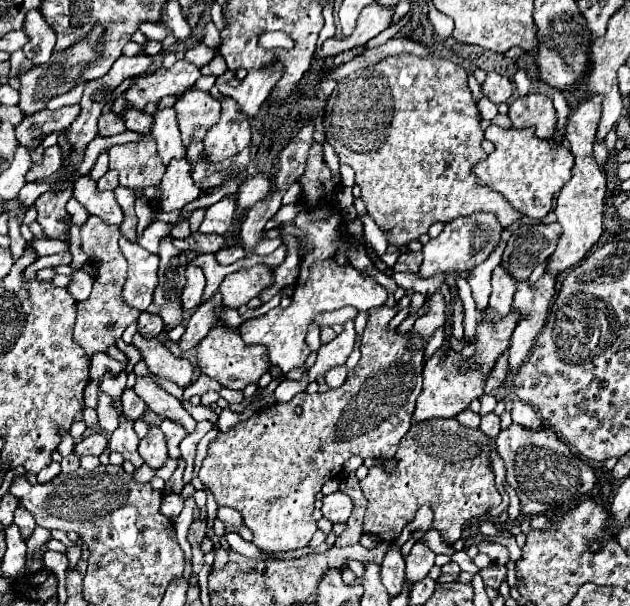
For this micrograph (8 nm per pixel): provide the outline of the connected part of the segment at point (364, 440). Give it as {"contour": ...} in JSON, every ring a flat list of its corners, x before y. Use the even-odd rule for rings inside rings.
{"contour":[[397,304,393,308,379,306,369,312,367,326,361,336,361,360,353,370,349,370,341,388,327,390,325,394,301,392,289,402,275,402,265,410,257,410,247,420,237,422,227,432,219,432,211,440,207,458,199,470,199,480,213,492,219,506,231,506,241,512,243,524,253,532,253,544,259,550,279,554,307,548,317,532,317,522,311,516,315,510,315,494,321,492,321,486,327,480,341,472,345,460,353,454,369,454,369,458,375,460,395,456,397,444,411,428,411,416,415,400,421,394,421,374,425,366,423,348,411,348,411,332,399,334,397,330,389,330,389,320,395,314],[295,408,303,410,301,416,295,414]]}

